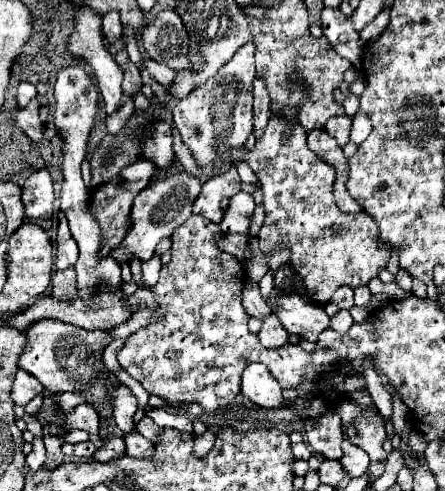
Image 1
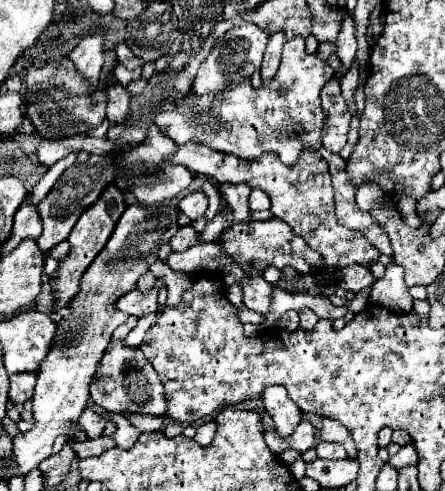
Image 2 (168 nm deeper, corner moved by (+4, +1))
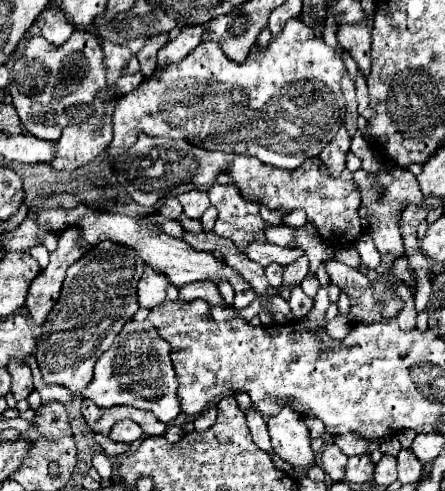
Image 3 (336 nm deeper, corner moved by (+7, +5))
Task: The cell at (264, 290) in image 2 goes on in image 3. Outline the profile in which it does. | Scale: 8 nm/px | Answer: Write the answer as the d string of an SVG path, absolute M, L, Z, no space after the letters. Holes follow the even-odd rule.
M80 206L80 208L74 208L72 212L44 212L44 216L40 216L40 224L46 224L48 228L52 230L66 230L68 226L78 226L82 236L80 236L80 244L82 246L96 246L98 242L102 240L118 240L118 244L124 244L124 246L130 246L134 248L136 252L140 252L140 258L154 270L154 272L160 272L164 274L174 286L182 286L186 282L194 282L194 280L210 280L214 284L220 284L220 282L230 282L234 292L236 292L236 298L234 298L234 306L236 308L246 308L250 306L258 294L256 290L250 286L248 280L244 280L244 276L230 268L226 262L218 260L212 252L200 252L200 250L194 250L190 244L186 244L184 240L176 240L176 238L170 238L166 236L164 232L156 234L156 232L150 232L146 230L146 226L140 226L136 222L136 218L130 218L130 216L122 216L122 214L104 214L104 212L94 212L92 208L88 206Z

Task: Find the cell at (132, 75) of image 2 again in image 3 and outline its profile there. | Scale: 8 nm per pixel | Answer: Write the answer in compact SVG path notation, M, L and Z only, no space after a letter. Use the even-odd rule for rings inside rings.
M160 34L160 36L154 36L150 38L150 42L137 53L138 60L140 62L140 72L148 77L154 68L156 68L156 52L168 42L168 34Z

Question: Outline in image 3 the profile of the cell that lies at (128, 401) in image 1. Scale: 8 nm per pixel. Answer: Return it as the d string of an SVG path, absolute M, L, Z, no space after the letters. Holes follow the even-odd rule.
M128 320L116 336L112 348L98 358L94 366L94 380L88 388L84 388L82 396L100 408L124 404L150 410L164 424L172 422L180 414L180 402L176 400L176 374L172 372L172 362L168 360L168 342L160 340L156 332L152 332L152 324L148 324L148 320Z

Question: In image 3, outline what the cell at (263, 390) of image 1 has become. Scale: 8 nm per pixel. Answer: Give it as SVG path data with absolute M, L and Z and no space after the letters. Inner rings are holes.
M286 402L282 410L268 418L268 432L274 452L292 466L310 468L314 464L314 452L310 450L310 434L304 424L304 416L294 412Z

